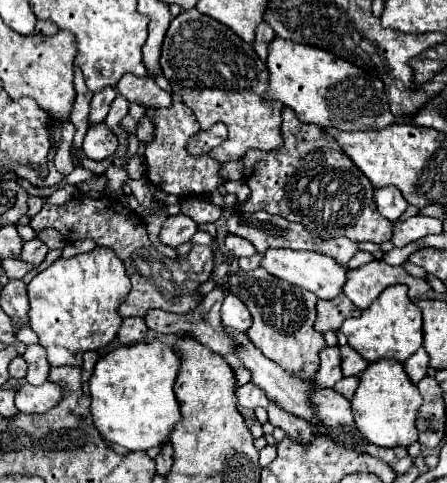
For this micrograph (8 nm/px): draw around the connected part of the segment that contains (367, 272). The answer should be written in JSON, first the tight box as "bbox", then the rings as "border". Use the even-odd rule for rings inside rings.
{"bbox":[344,260,430,310],"border":[[[372,260],[348,274],[344,294],[360,310],[366,310],[384,288],[394,284],[406,284],[410,288],[408,296],[414,302],[420,300],[430,290],[430,284],[426,280],[410,276],[402,266],[390,266],[384,260]]]}

